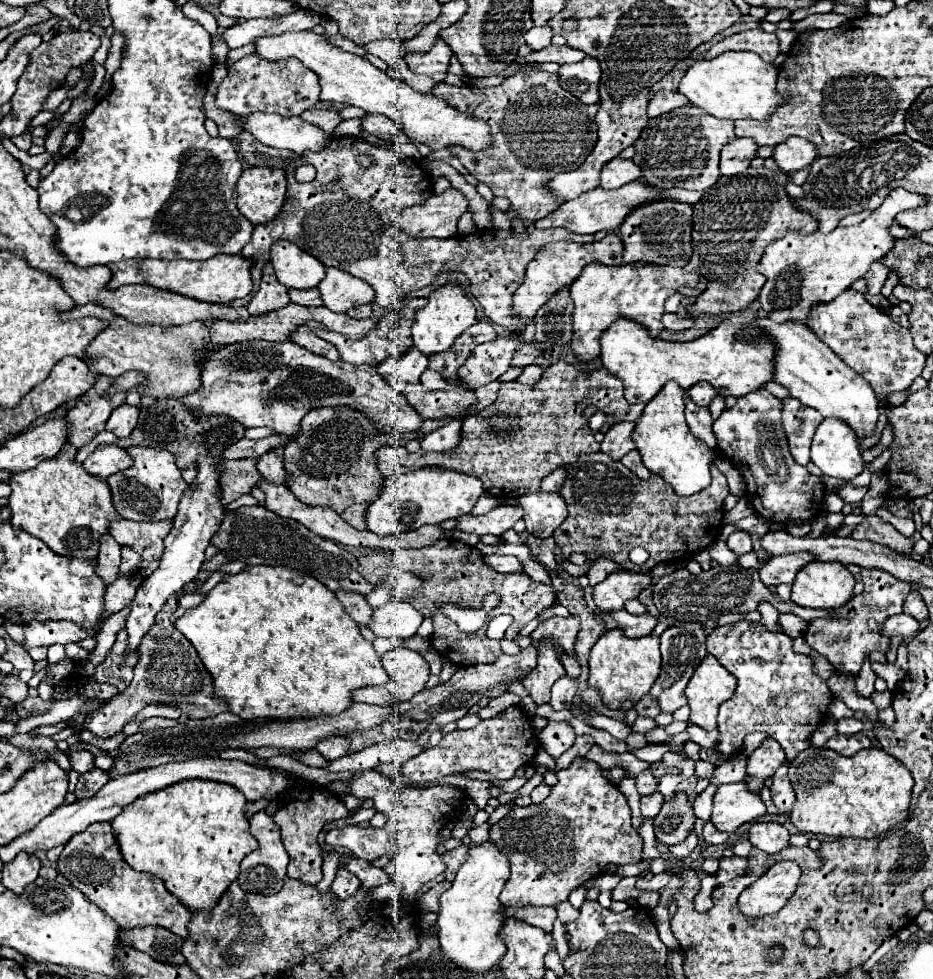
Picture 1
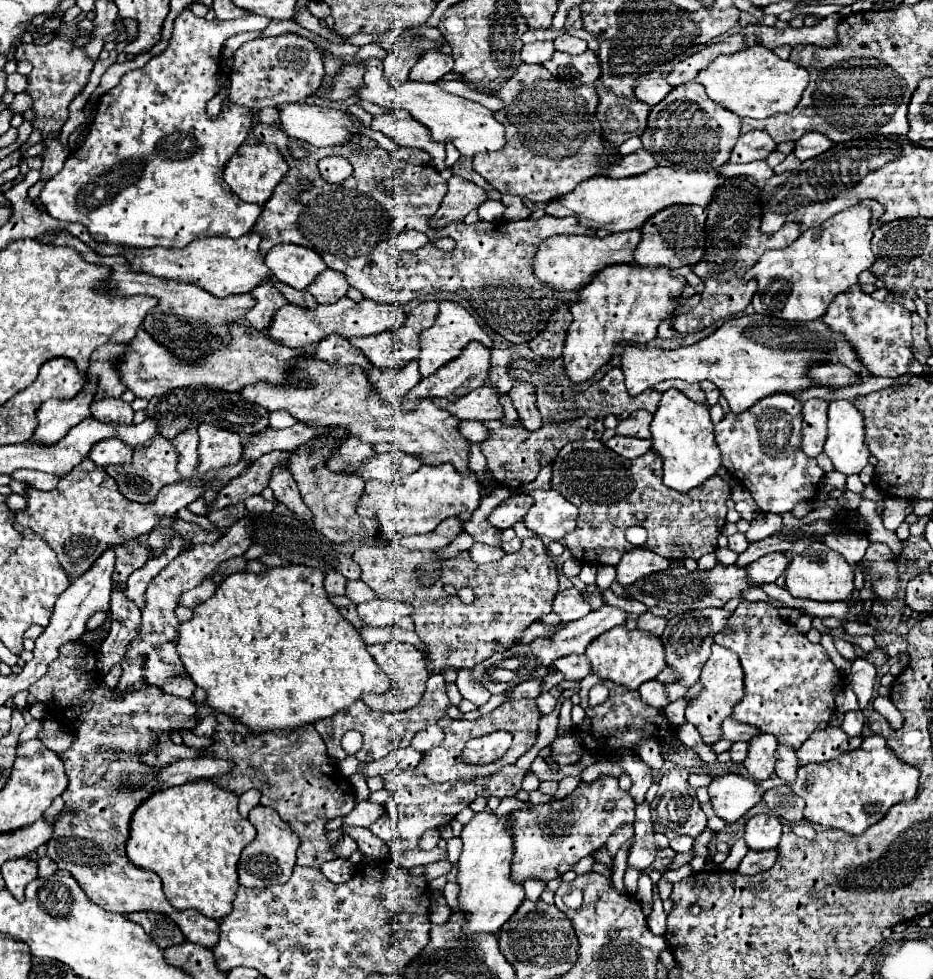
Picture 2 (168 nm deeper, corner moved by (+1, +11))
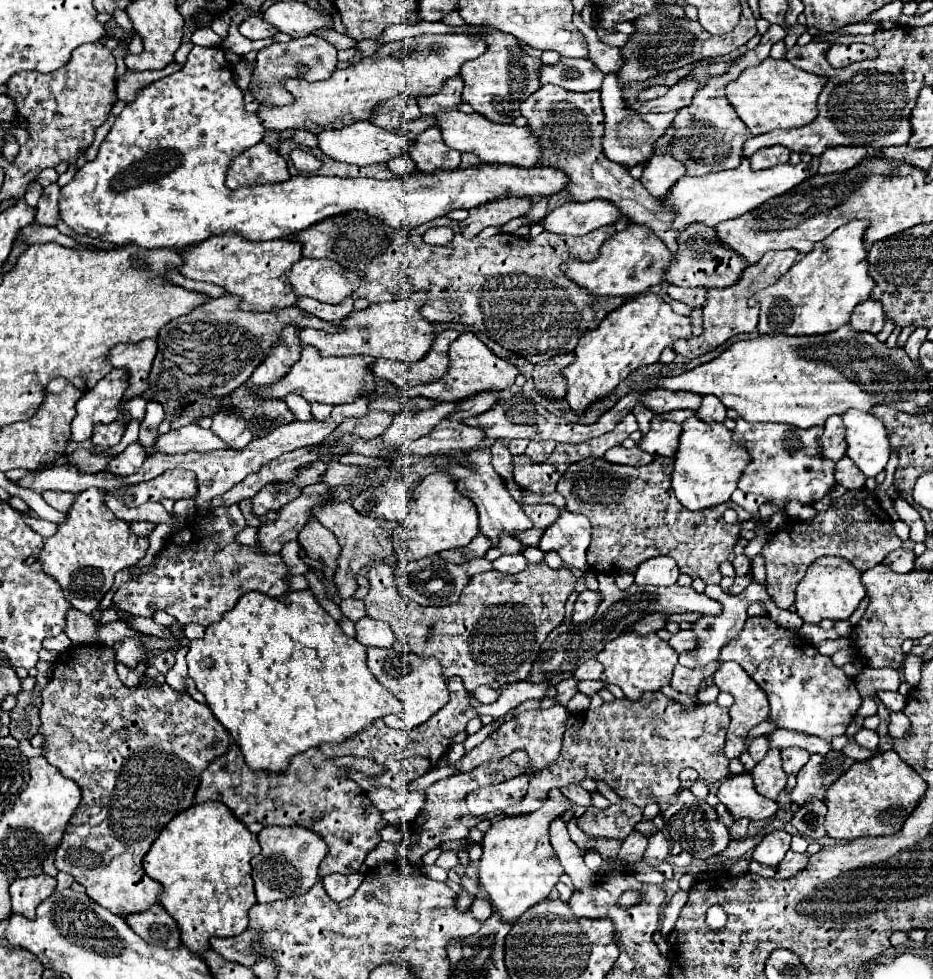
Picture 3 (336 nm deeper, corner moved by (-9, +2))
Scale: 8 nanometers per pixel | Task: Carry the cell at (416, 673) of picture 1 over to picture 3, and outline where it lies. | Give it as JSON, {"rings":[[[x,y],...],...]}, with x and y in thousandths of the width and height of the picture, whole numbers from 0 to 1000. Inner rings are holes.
{"rings":[[[394,662],[394,682],[401,688],[401,693],[431,717],[429,727],[412,733],[414,742],[418,744],[429,744],[437,748],[454,740],[461,731],[465,731],[480,717],[482,707],[478,703],[474,682],[469,674],[465,672],[448,672],[446,668],[439,668],[437,664],[424,666],[422,662]]]}

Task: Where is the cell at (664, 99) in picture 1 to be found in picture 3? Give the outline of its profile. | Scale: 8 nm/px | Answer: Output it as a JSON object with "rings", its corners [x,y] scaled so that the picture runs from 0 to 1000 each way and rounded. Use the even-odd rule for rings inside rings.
{"rings":[[[697,88],[697,90],[692,90],[692,92],[688,92],[682,100],[686,102],[686,104],[692,104],[692,102],[701,102],[701,100],[707,100],[707,98],[712,98],[716,94],[716,90],[714,88]]]}

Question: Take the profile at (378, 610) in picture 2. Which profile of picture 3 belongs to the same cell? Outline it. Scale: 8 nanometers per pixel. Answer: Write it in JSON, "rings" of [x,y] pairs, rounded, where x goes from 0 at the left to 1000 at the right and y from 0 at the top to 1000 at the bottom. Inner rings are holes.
{"rings":[[[390,629],[388,633],[382,635],[382,654],[397,662],[397,660],[405,660],[405,662],[420,662],[422,658],[422,646],[418,644],[418,639],[409,633],[399,633],[394,629]]]}

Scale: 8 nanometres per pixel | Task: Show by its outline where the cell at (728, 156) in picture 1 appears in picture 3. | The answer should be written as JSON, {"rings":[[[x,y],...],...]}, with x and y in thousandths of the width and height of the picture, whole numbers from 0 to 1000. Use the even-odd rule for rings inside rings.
{"rings":[[[825,149],[825,151],[817,151],[812,153],[806,161],[804,161],[804,170],[808,174],[817,174],[817,172],[830,172],[834,168],[842,168],[847,161],[847,153],[842,149]]]}

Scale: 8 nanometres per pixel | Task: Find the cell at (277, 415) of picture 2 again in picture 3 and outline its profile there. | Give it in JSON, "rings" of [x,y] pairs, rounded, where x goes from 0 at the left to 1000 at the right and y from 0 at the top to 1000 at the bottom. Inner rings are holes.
{"rings":[[[311,402],[311,407],[304,407],[304,411],[309,413],[309,417],[315,421],[317,429],[332,429],[334,423],[332,423],[332,413],[322,404],[322,402]]]}

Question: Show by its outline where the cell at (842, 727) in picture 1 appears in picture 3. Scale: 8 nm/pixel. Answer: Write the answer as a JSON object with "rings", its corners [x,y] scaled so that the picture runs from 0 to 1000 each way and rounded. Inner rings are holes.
{"rings":[[[924,744],[917,752],[915,752],[915,756],[917,756],[917,760],[920,762],[924,762],[924,764],[939,764],[941,762],[941,750],[937,748],[937,746],[928,746],[928,744]]]}

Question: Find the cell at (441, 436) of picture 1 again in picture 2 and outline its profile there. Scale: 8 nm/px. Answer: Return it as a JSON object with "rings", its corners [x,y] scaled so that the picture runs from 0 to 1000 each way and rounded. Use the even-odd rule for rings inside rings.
{"rings":[[[493,430],[493,440],[502,450],[508,453],[517,453],[523,446],[523,440],[514,430]]]}

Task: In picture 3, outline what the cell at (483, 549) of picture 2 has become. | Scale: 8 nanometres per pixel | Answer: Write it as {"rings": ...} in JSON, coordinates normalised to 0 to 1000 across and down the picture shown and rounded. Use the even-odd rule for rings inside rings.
{"rings":[[[461,568],[452,572],[442,572],[442,574],[439,572],[429,574],[422,582],[422,588],[424,588],[424,599],[431,611],[442,613],[450,619],[478,619],[478,617],[491,615],[499,594],[504,594],[506,588],[521,584],[521,582],[527,582],[527,574],[523,574],[521,570],[508,570],[499,576],[489,578],[484,574],[474,572],[472,568]]]}

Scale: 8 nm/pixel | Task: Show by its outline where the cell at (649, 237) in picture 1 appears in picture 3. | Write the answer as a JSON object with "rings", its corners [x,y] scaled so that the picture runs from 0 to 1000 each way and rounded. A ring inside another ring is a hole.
{"rings":[[[742,229],[735,231],[735,235],[727,243],[729,255],[722,259],[718,274],[714,276],[714,288],[731,292],[731,294],[780,294],[787,288],[791,288],[791,282],[795,282],[795,276],[800,274],[800,268],[787,259],[785,255],[778,255],[774,247],[767,243],[765,233],[755,229]]]}

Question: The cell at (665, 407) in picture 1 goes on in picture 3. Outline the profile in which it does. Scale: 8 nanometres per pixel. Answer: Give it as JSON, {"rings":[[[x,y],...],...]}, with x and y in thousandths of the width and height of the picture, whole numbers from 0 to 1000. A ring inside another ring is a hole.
{"rings":[[[742,425],[731,433],[729,458],[722,468],[720,498],[725,503],[725,509],[742,523],[772,517],[774,513],[782,511],[802,472],[804,464],[797,460],[797,456],[785,449],[785,441],[776,433],[759,433]]]}

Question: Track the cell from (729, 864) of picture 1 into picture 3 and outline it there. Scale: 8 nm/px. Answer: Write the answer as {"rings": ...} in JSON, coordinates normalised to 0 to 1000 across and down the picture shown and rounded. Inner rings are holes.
{"rings":[[[845,870],[842,876],[836,883],[836,889],[832,893],[832,899],[840,899],[840,897],[849,897],[851,893],[855,893],[855,889],[862,889],[868,880],[866,872],[853,872],[853,870]]]}

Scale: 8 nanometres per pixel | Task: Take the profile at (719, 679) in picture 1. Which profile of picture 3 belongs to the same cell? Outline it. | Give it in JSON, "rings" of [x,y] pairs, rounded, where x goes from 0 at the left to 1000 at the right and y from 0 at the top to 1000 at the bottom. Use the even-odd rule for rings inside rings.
{"rings":[[[774,676],[770,686],[765,688],[765,699],[776,705],[776,707],[782,707],[787,711],[787,719],[782,723],[782,744],[780,744],[780,750],[778,750],[778,762],[776,762],[776,770],[780,774],[793,774],[793,770],[800,766],[800,750],[804,748],[804,744],[808,744],[810,740],[823,735],[823,729],[825,729],[825,719],[823,719],[823,713],[821,713],[821,707],[815,705],[815,701],[797,686],[797,682],[789,676]]]}

